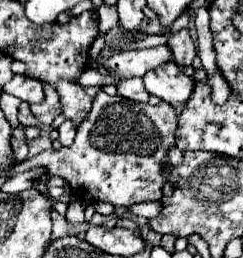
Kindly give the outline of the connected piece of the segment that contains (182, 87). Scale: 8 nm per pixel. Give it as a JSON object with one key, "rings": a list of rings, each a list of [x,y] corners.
{"rings":[[[174,60],[158,66],[156,70],[148,70],[144,74],[144,86],[150,94],[156,94],[168,104],[186,104],[192,94],[194,80],[182,74]]]}

